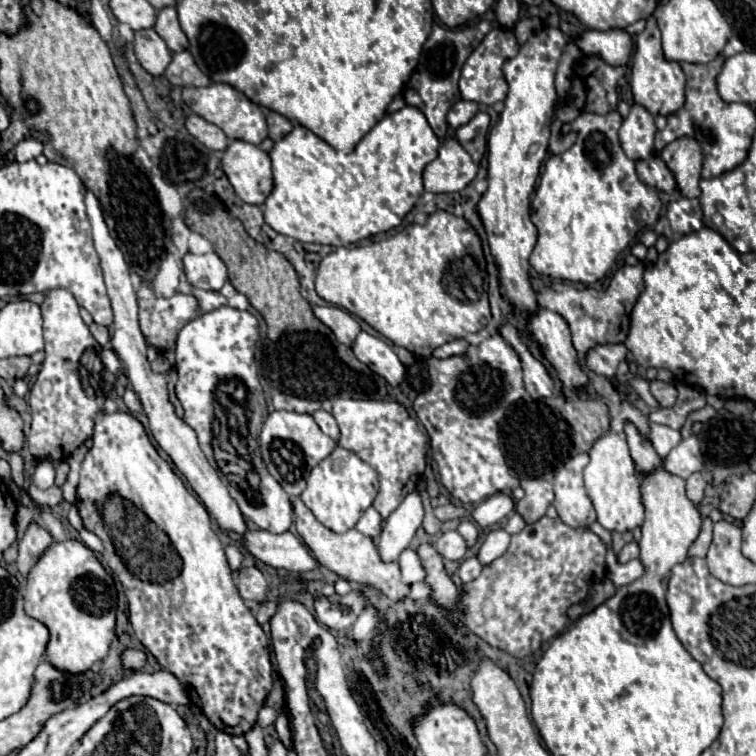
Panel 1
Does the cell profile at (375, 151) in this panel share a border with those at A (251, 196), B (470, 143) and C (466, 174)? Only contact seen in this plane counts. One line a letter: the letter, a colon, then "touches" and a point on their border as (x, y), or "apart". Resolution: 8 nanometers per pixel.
A: touches (272, 179)
B: apart
C: touches (426, 166)

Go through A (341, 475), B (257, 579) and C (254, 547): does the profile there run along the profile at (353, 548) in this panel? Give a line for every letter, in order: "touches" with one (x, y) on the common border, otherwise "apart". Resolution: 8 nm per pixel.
A: touches (320, 521)
B: apart
C: touches (307, 547)

